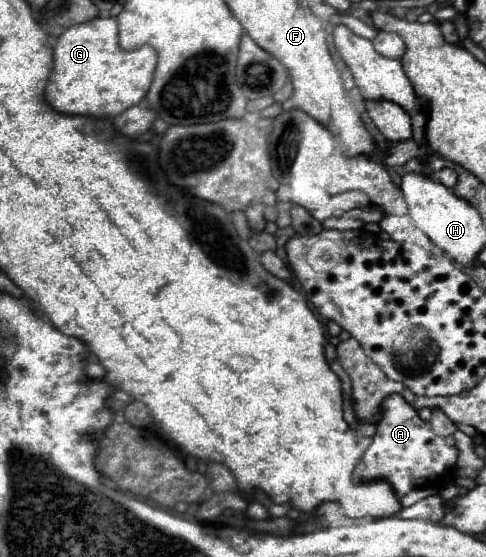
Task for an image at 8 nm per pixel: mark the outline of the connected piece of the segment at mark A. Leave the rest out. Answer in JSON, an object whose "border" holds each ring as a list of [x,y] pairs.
{"border":[[[389,395],[383,401],[381,411],[383,417],[377,421],[377,433],[373,437],[373,443],[355,467],[355,479],[365,483],[383,479],[393,487],[397,497],[403,497],[415,487],[423,487],[445,477],[445,473],[455,467],[457,447],[451,447],[445,443],[443,437],[437,437],[431,431],[429,423],[421,421],[417,411],[401,395]]]}

